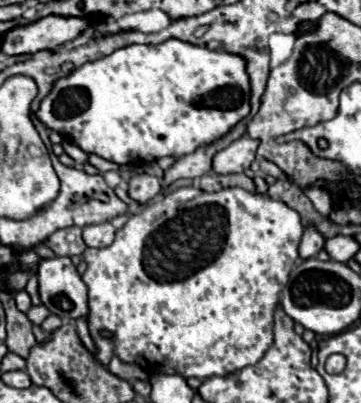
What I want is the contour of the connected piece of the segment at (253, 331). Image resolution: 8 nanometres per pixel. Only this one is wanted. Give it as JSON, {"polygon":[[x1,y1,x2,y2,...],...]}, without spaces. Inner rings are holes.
{"polygon":[[178,188,176,192,170,192,164,200,148,202,146,208,130,216,128,222,116,230,116,240,106,248,86,248,84,260,88,262,86,272,82,274,82,280,88,286,88,328,98,344,96,358,108,366,110,358,116,354,124,362,138,364,148,374,182,374,184,378,210,378,210,376,226,376,236,370,242,370,244,366,256,364,264,352,272,344,272,316,274,308,278,304,280,290,284,288,284,282,288,282,288,274,294,266,294,260,298,258,298,244,302,238,304,226,300,220,300,214,286,206,280,200,272,200,268,194,260,192,248,192,240,188,222,188,218,192,204,192,200,188],[102,330,110,332,112,336,106,338]]}

